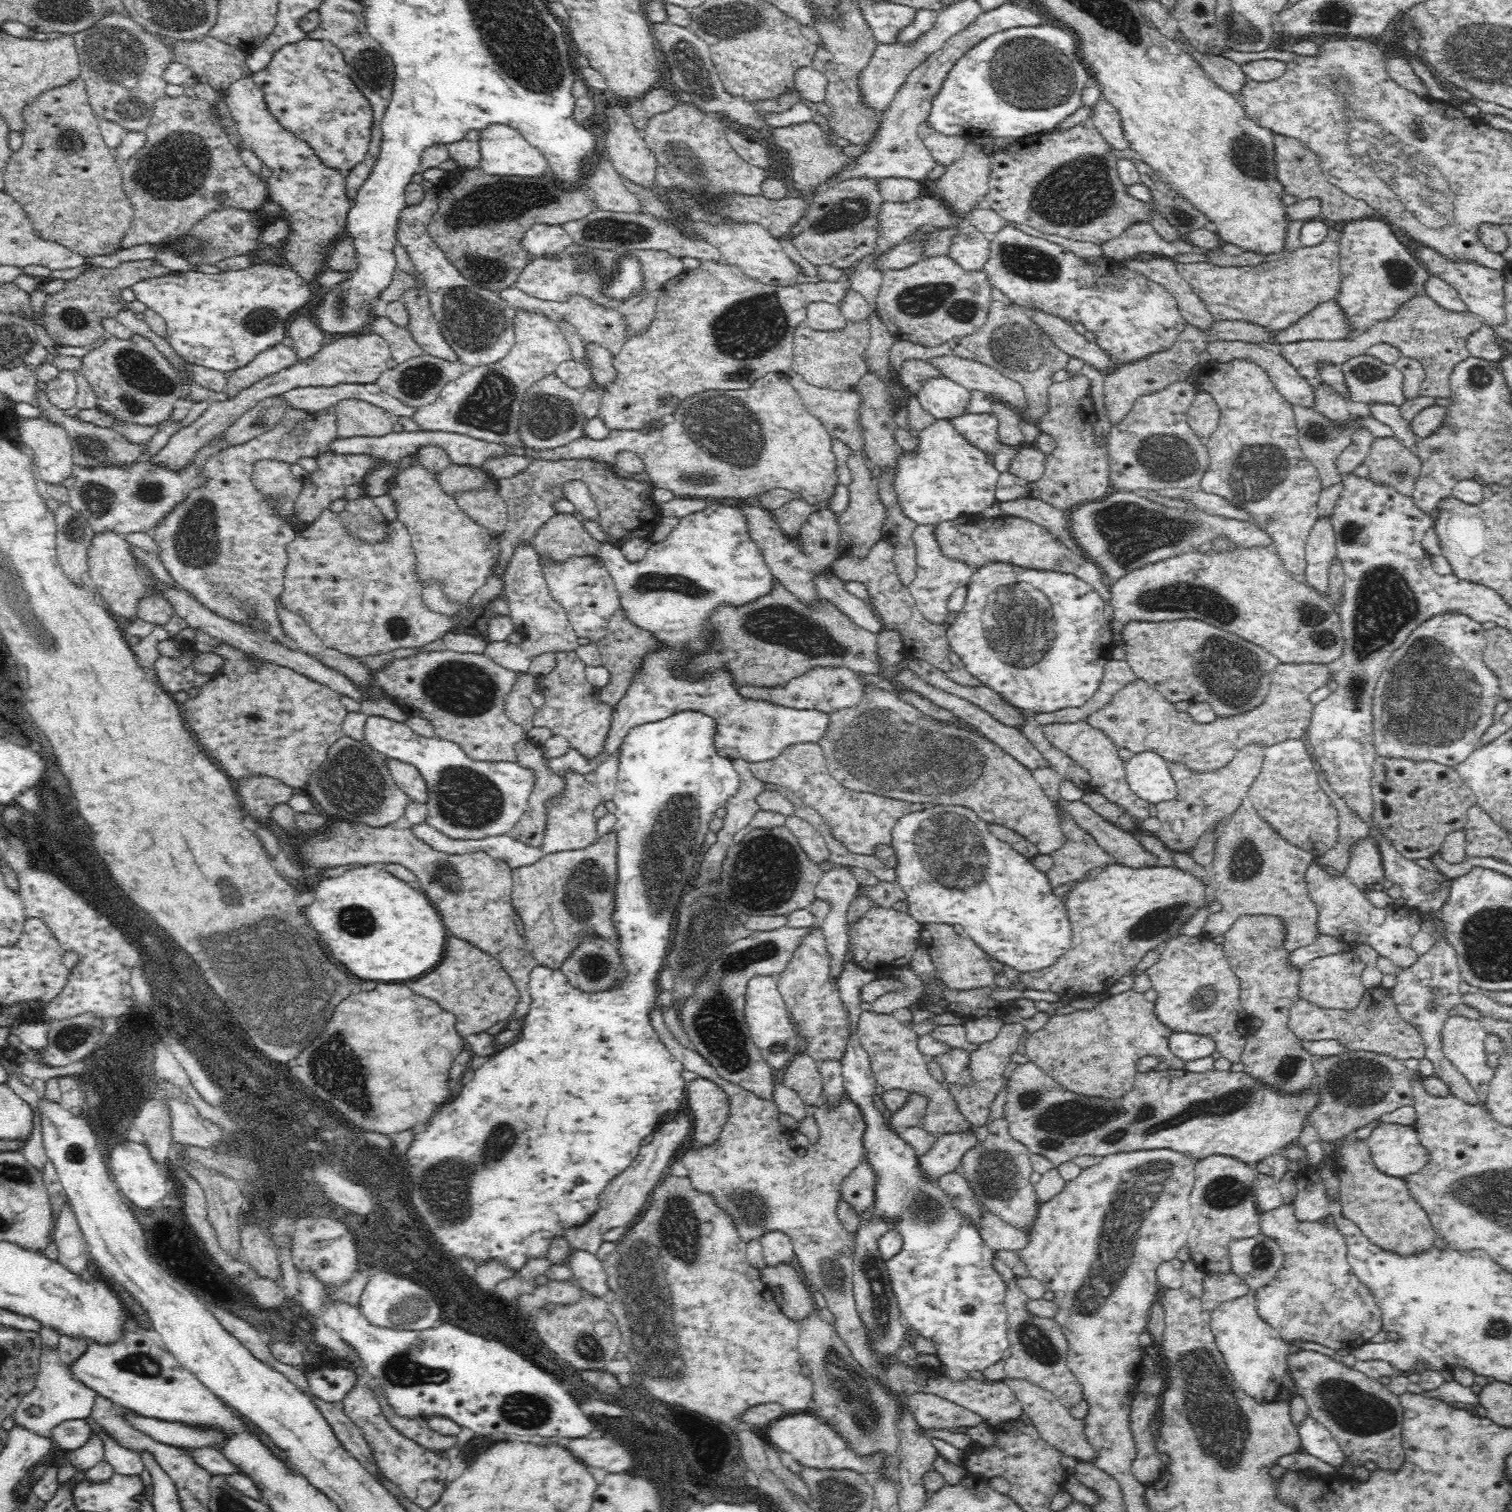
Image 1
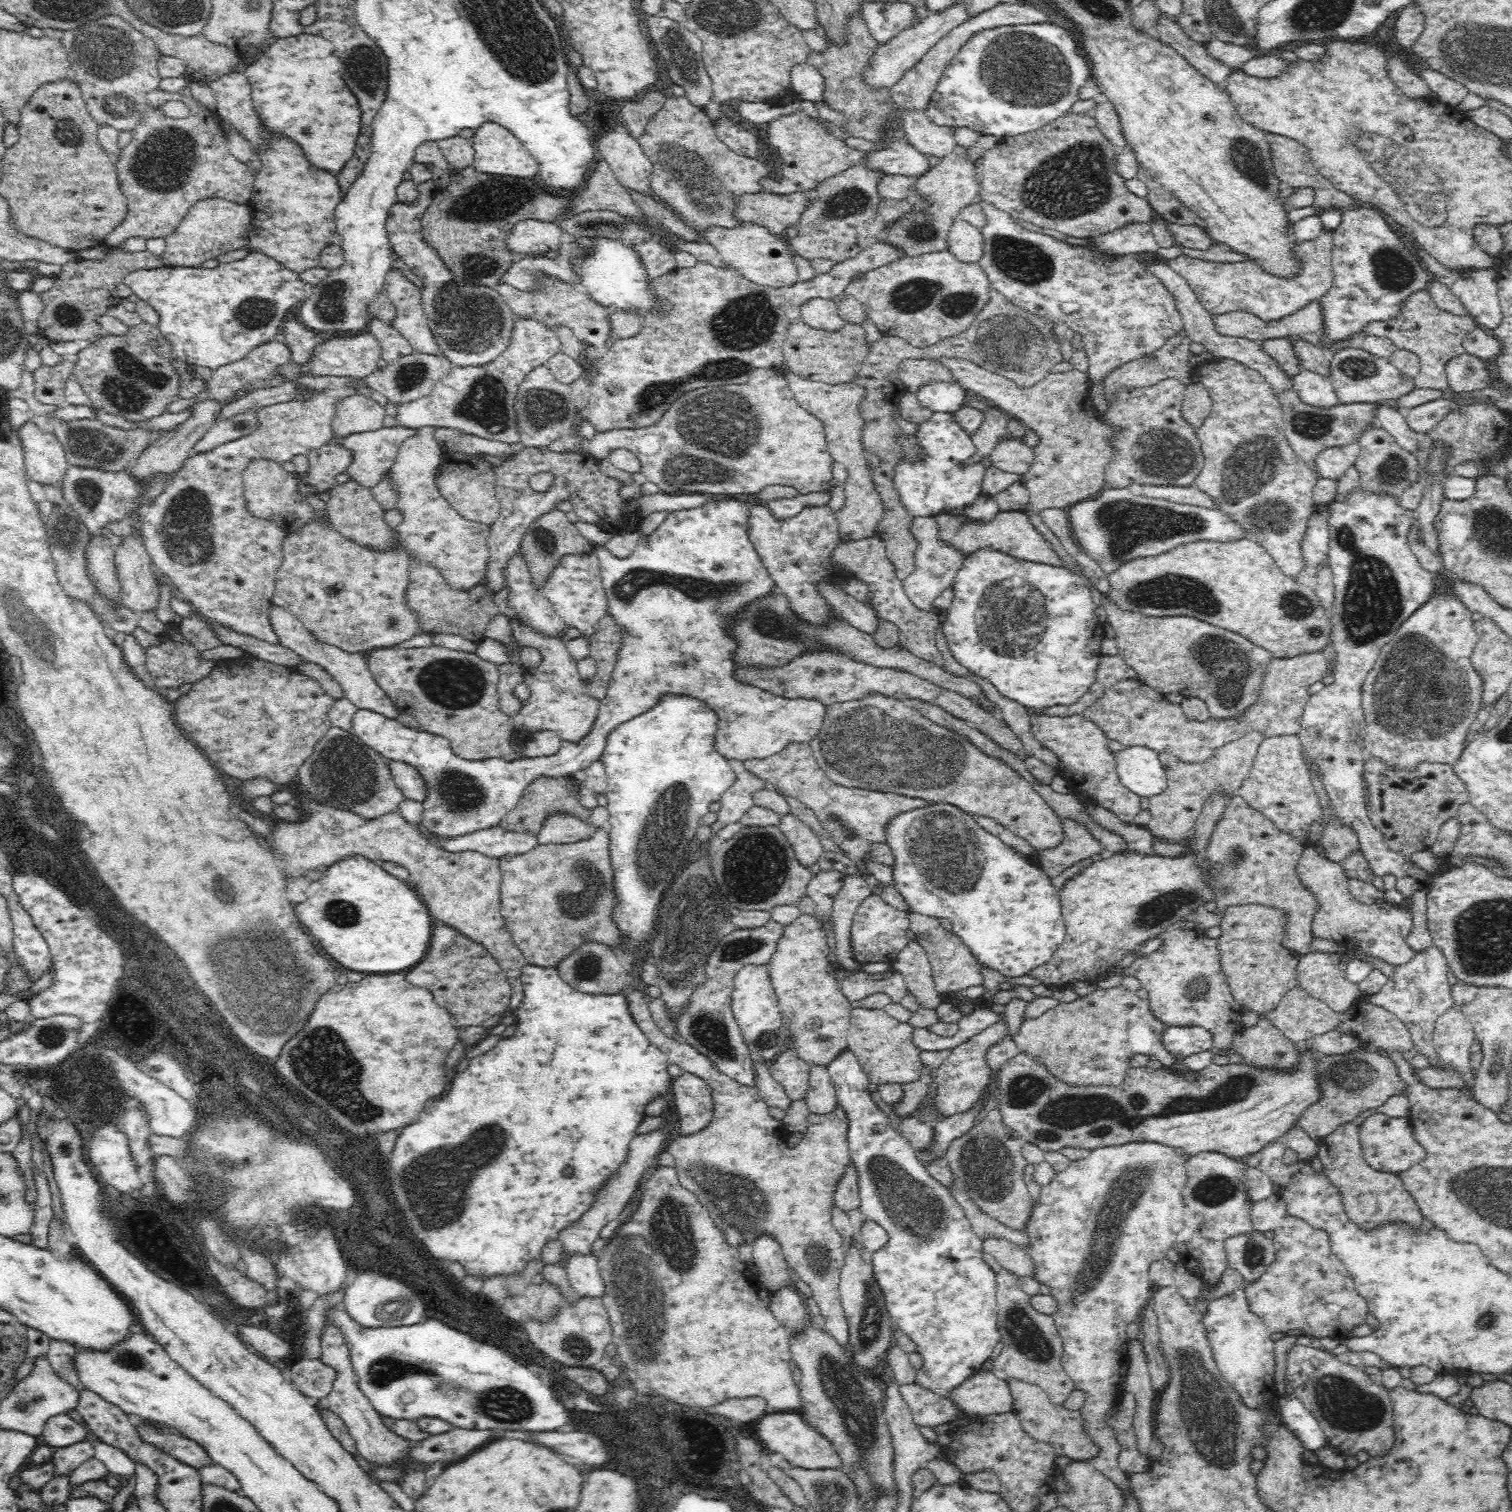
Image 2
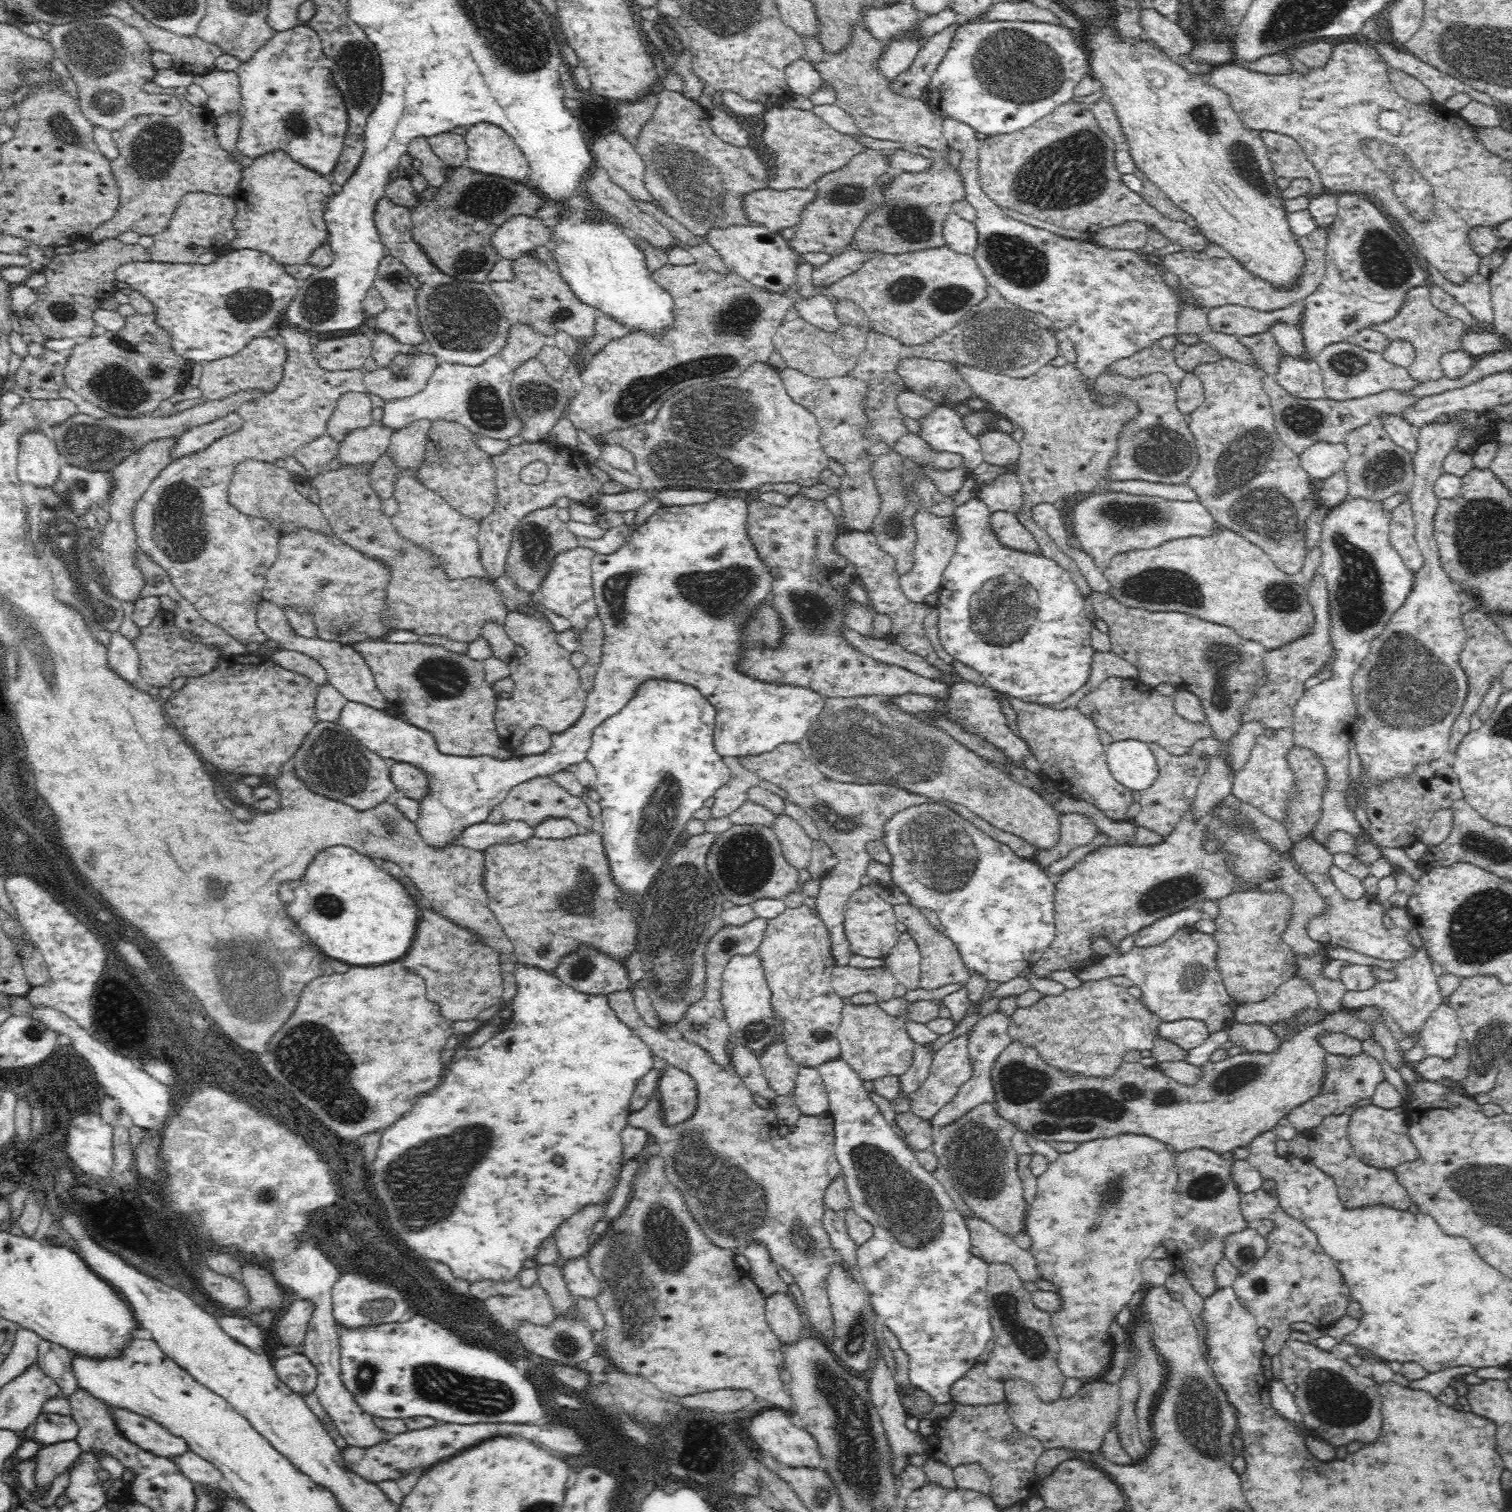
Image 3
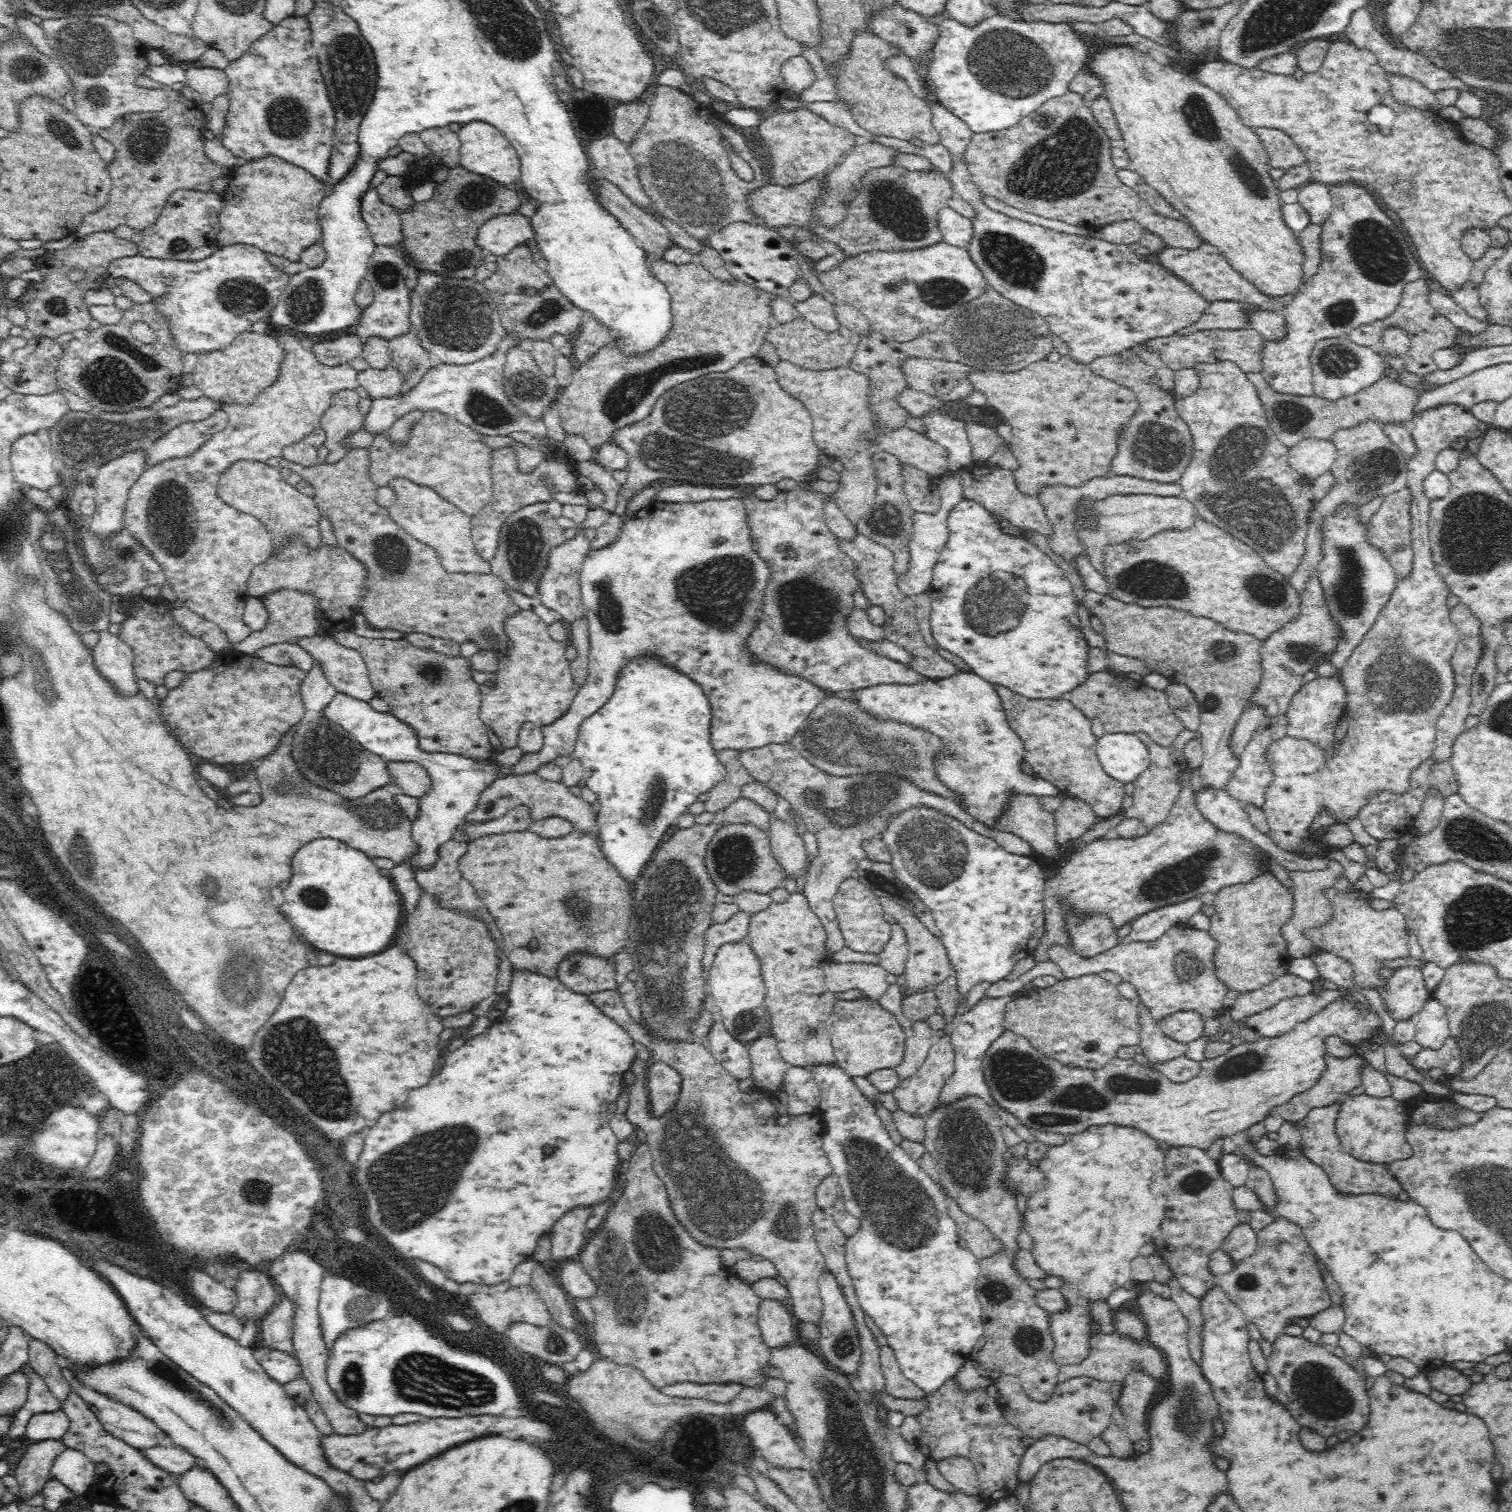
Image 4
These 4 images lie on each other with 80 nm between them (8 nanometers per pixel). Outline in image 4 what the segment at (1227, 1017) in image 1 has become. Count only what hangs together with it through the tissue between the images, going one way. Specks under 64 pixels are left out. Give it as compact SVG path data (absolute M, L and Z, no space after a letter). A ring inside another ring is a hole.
M1188 925L1182 928L1180 938L1174 938L1170 929L1156 940L1124 940L1113 944L1110 950L1089 957L1078 956L1060 943L1050 943L1043 954L1068 978L1104 971L1116 972L1122 980L1135 986L1139 998L1156 1021L1180 1009L1194 1009L1205 1020L1219 1018L1231 995L1230 988L1215 973L1213 954L1217 944L1208 932Z

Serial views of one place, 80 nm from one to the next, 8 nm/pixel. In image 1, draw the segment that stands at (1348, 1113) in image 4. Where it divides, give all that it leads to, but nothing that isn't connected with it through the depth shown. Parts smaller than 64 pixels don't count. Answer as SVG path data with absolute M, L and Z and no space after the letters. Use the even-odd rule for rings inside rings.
M1380 1122L1368 1134L1368 1151L1372 1165L1379 1171L1397 1178L1420 1173L1428 1164L1428 1150L1420 1145L1413 1126Z

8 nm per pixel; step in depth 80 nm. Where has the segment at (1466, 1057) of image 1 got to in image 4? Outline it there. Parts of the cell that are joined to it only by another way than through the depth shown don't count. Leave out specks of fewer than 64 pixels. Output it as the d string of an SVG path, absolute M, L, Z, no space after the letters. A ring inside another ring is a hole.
M1430 996L1423 1002L1419 1011L1416 1011L1410 1019L1414 1022L1414 1040L1422 1047L1439 1047L1445 1038L1452 1037L1450 1024L1448 1020L1446 1006L1440 1004L1436 999Z

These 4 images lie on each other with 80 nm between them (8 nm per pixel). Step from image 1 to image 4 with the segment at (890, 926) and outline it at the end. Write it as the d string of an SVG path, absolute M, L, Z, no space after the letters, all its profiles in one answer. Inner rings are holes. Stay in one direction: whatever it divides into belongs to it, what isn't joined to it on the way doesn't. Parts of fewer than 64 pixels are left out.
M846 877L838 884L831 903L836 913L840 933L847 946L860 952L877 953L890 939L889 919L883 910L882 903L873 892L857 878Z

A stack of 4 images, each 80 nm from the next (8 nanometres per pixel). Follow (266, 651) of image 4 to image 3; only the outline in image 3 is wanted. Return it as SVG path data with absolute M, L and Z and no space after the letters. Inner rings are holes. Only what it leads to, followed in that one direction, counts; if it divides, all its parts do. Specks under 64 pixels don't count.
M277 648L277 651L271 655L271 660L285 670L292 670L292 672L298 672L298 674L310 678L316 686L320 686L320 684L324 684L324 682L330 684L324 668L318 665L318 661L306 654L284 648Z

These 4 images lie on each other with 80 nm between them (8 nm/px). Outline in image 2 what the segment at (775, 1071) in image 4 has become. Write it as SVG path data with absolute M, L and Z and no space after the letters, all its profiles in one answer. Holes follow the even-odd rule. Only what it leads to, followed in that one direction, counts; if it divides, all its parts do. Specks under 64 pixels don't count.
M784 1048L776 1058L772 1058L772 1061L765 1062L771 1078L773 1078L782 1088L784 1094L790 1099L802 1099L803 1094L807 1087L807 1078L810 1074L810 1066L808 1062L800 1060L793 1048Z

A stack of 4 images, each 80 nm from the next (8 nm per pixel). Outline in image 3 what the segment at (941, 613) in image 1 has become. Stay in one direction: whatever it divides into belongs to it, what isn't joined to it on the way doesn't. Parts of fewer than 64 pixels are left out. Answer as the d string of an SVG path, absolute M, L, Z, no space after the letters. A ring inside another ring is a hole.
M917 510L914 513L913 526L917 533L913 548L913 568L899 576L899 585L911 601L922 603L935 594L940 582L941 570L947 565L949 555L953 553L957 534L953 530L953 517L937 516L926 510Z

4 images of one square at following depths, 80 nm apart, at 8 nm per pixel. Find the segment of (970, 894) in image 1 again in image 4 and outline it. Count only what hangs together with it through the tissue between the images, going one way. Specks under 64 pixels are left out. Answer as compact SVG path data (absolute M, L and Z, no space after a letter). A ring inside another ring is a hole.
M924 806L911 807L886 818L886 827L884 832L880 834L880 837L891 852L890 862L894 867L894 873L908 885L908 888L910 888L910 890L928 906L928 910L932 912L932 918L934 918L934 922L936 922L936 926L938 926L938 930L940 930L939 943L943 946L945 958L947 958L949 966L951 966L951 970L953 970L957 1004L962 1004L964 995L977 983L984 982L984 980L986 980L986 982L1002 980L1006 978L1008 974L1011 974L1015 965L1020 960L1027 958L1031 954L1034 955L1035 948L1040 944L1041 940L1044 939L1044 932L1046 932L1043 923L1043 902L1045 900L1045 890L1048 885L1046 880L1051 880L1036 861L1027 856L1012 854L1004 850L1003 847L996 846L992 840L966 828L955 818L944 816L942 813Z

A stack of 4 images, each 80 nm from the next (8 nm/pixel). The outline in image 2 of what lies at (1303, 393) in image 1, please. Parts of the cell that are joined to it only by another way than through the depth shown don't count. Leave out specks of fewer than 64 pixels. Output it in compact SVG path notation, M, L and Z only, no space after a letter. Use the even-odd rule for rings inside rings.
M1159 262L1148 264L1148 269L1152 270L1152 273L1156 274L1156 277L1160 277L1164 285L1167 286L1167 289L1172 291L1182 320L1180 332L1183 331L1192 342L1203 344L1213 356L1216 356L1216 358L1229 358L1236 362L1242 362L1242 364L1247 367L1257 370L1261 375L1264 375L1264 378L1271 384L1271 387L1274 390L1291 390L1291 386L1289 386L1287 379L1288 374L1284 374L1277 367L1277 364L1275 364L1267 354L1264 354L1264 352L1260 350L1256 341L1220 334L1215 329L1213 326L1213 315L1202 307L1202 304L1200 304L1200 301L1196 298L1192 289L1188 286L1186 280L1184 280L1184 278L1182 278L1175 270L1172 270L1166 263Z

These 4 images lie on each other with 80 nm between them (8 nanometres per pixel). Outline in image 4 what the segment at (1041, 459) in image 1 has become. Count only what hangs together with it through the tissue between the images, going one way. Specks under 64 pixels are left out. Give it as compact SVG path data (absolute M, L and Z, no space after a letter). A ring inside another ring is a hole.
M963 421L963 431L970 447L970 457L976 463L986 462L988 456L998 446L1008 446L1007 442L1000 437L996 429L986 427L984 424Z

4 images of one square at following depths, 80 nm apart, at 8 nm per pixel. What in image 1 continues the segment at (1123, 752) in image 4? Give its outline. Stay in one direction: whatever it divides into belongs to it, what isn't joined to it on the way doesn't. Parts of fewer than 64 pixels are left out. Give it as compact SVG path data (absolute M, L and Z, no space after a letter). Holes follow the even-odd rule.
M1151 750L1136 751L1122 762L1130 790L1149 803L1176 796L1168 761Z

